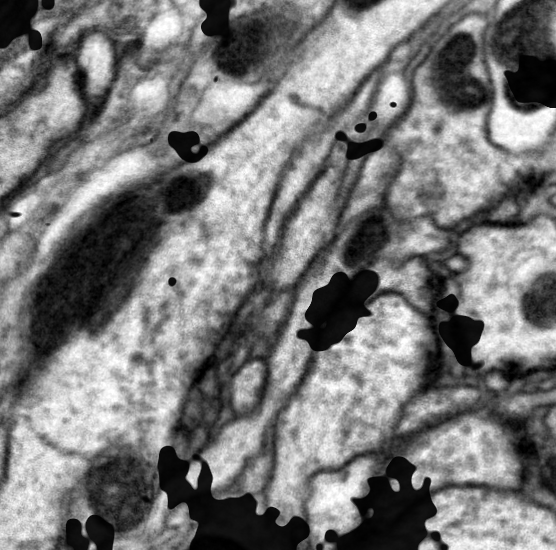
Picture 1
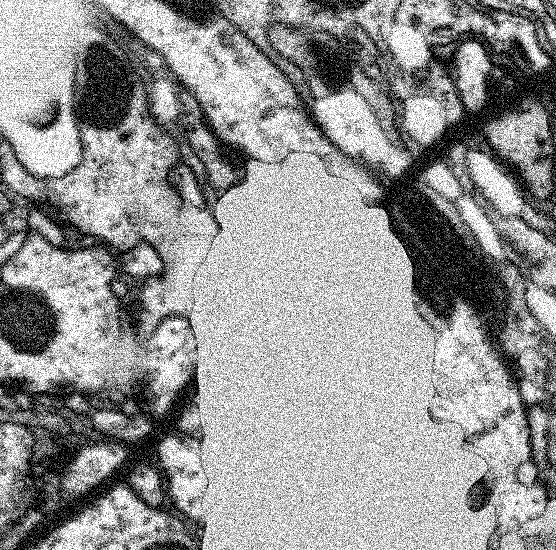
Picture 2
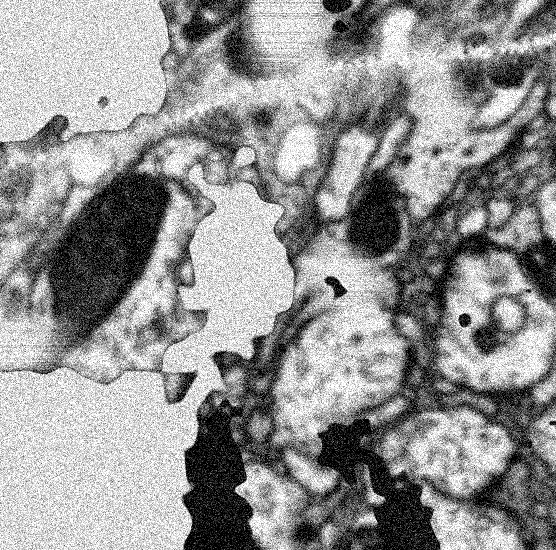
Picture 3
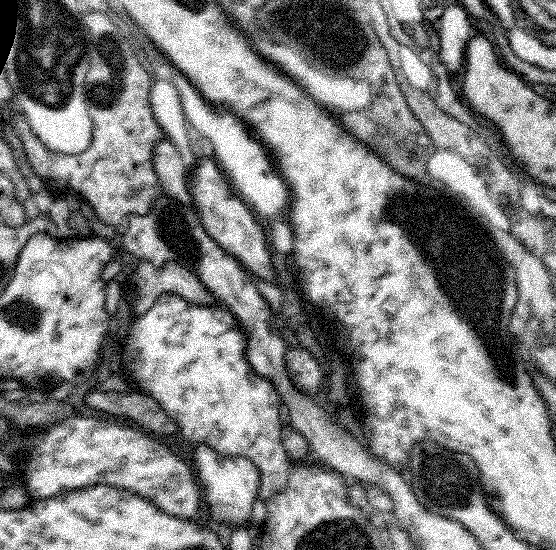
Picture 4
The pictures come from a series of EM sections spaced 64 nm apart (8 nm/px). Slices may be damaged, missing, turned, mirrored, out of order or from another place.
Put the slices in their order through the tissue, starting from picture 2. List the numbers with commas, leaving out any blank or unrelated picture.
2, 1, 4, 3

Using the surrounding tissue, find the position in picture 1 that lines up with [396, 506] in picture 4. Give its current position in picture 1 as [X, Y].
[160, 523]

